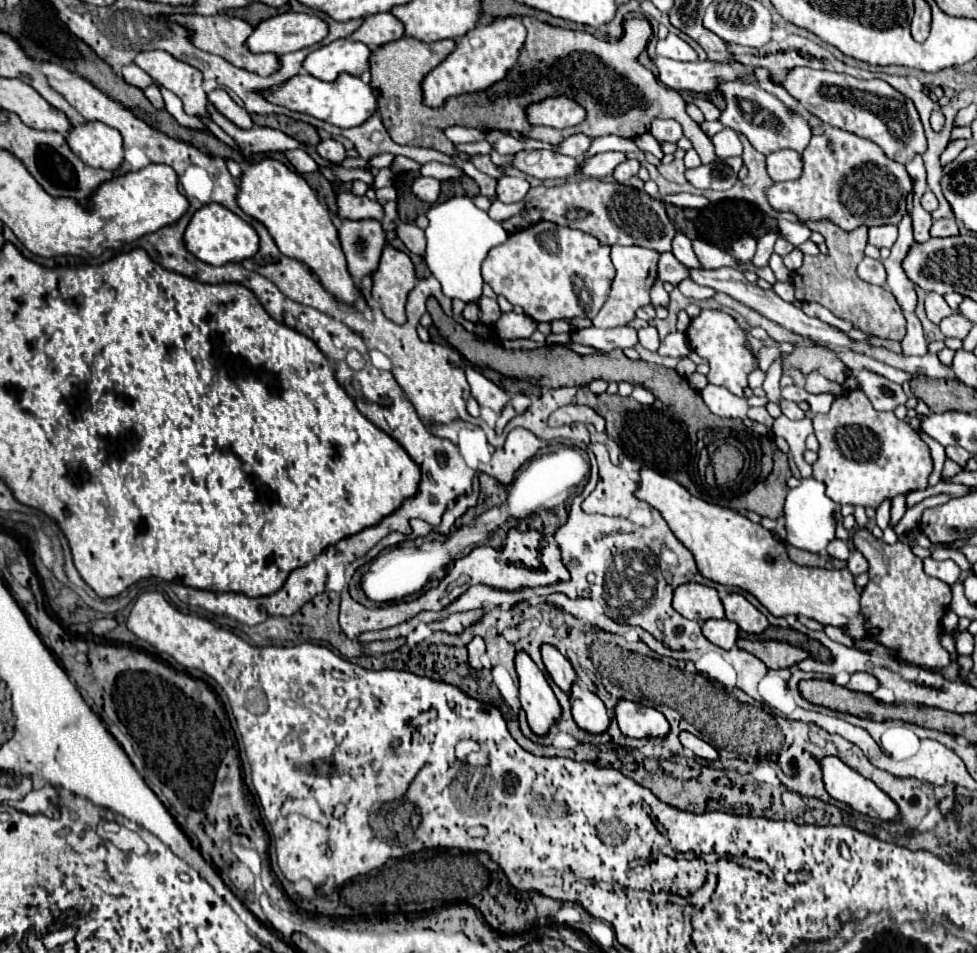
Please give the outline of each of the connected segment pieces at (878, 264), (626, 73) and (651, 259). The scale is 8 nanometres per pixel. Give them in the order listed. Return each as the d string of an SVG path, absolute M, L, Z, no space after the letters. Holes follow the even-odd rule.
M864 257L864 259L860 261L860 265L858 265L858 277L864 279L866 283L872 283L872 285L884 285L884 281L886 281L886 271L884 271L882 261Z
M522 17L522 23L528 35L524 47L520 49L516 65L506 73L506 77L488 87L484 93L466 93L450 97L442 107L426 107L422 103L422 81L436 65L440 65L450 55L450 51L456 49L456 41L442 39L434 43L424 43L414 37L404 37L382 45L372 55L370 83L374 89L380 91L378 111L392 141L398 145L436 149L448 157L460 155L464 161L470 161L468 153L460 153L452 145L452 141L448 141L444 129L452 125L468 125L480 131L510 129L526 139L538 139L544 143L558 145L574 133L584 133L588 137L620 135L632 139L646 133L652 119L660 117L674 119L682 125L684 137L692 141L704 165L716 159L710 137L700 129L698 123L694 123L688 117L682 95L660 85L654 73L638 63L636 57L646 49L650 35L651 37L653 35L651 25L646 19L625 19L624 34L618 41L602 41L590 33L552 27L532 17ZM560 95L576 99L586 109L586 119L580 125L554 129L528 123L526 119L528 105L540 103L546 97Z
M614 245L612 247L612 263L616 267L616 279L612 283L608 301L600 309L600 313L592 319L594 327L622 327L628 325L634 317L636 311L644 305L650 303L650 287L656 281L656 263L658 263L660 253L646 249L646 247L622 247Z

